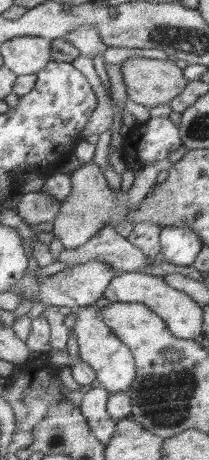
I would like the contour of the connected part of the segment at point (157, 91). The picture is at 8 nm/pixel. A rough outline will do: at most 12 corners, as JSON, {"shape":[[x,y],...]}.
{"shape":[[132,56],[120,67],[127,97],[150,110],[190,84],[170,59]]}

